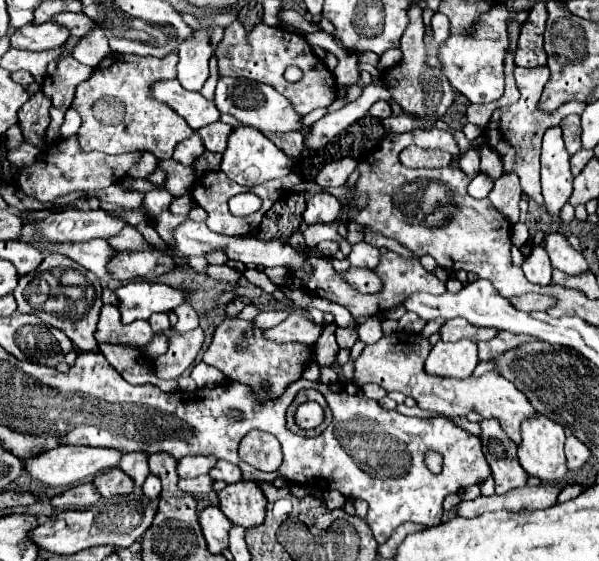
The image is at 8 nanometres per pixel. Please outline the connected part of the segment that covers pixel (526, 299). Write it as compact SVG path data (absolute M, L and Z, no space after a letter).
M521 294L521 296L511 296L509 298L511 306L515 306L517 310L523 312L531 312L531 310L547 310L551 308L551 298L541 296L541 294Z

